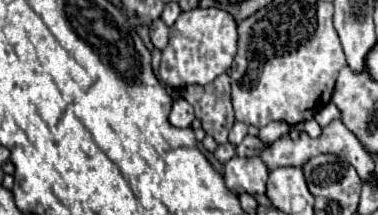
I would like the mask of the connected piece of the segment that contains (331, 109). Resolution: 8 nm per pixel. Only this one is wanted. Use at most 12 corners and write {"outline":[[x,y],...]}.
{"outline":[[336,104],[324,106],[314,120],[324,128],[332,120],[342,120]]}

